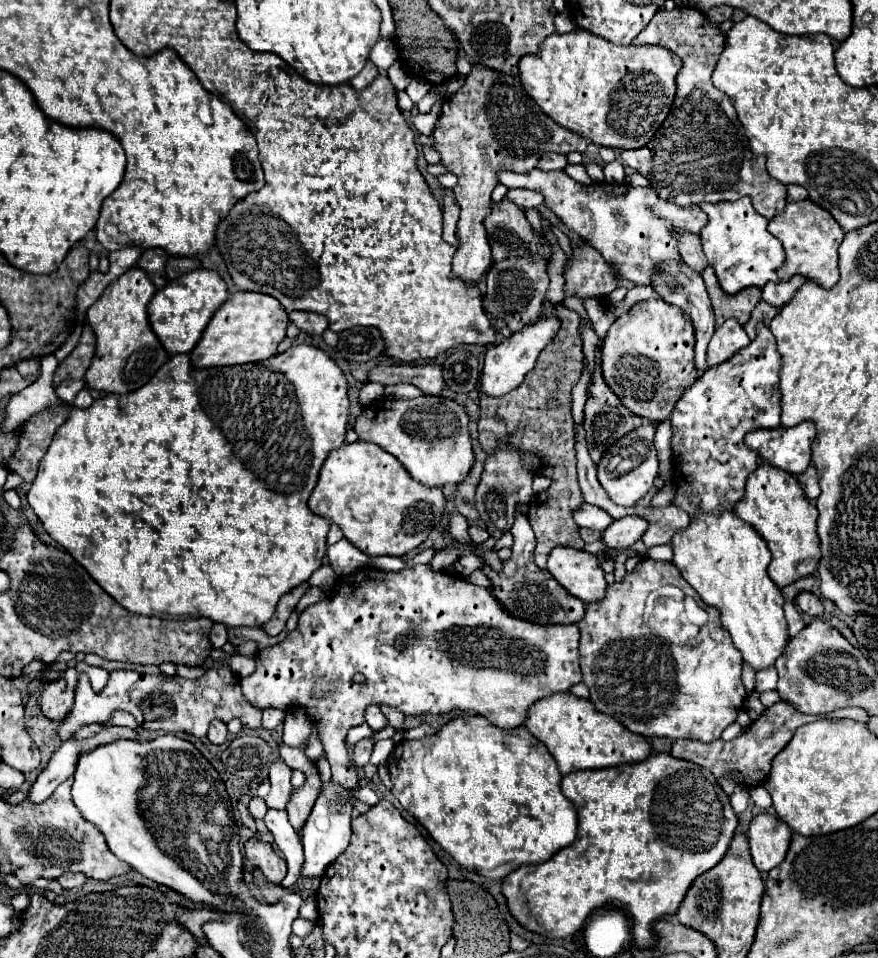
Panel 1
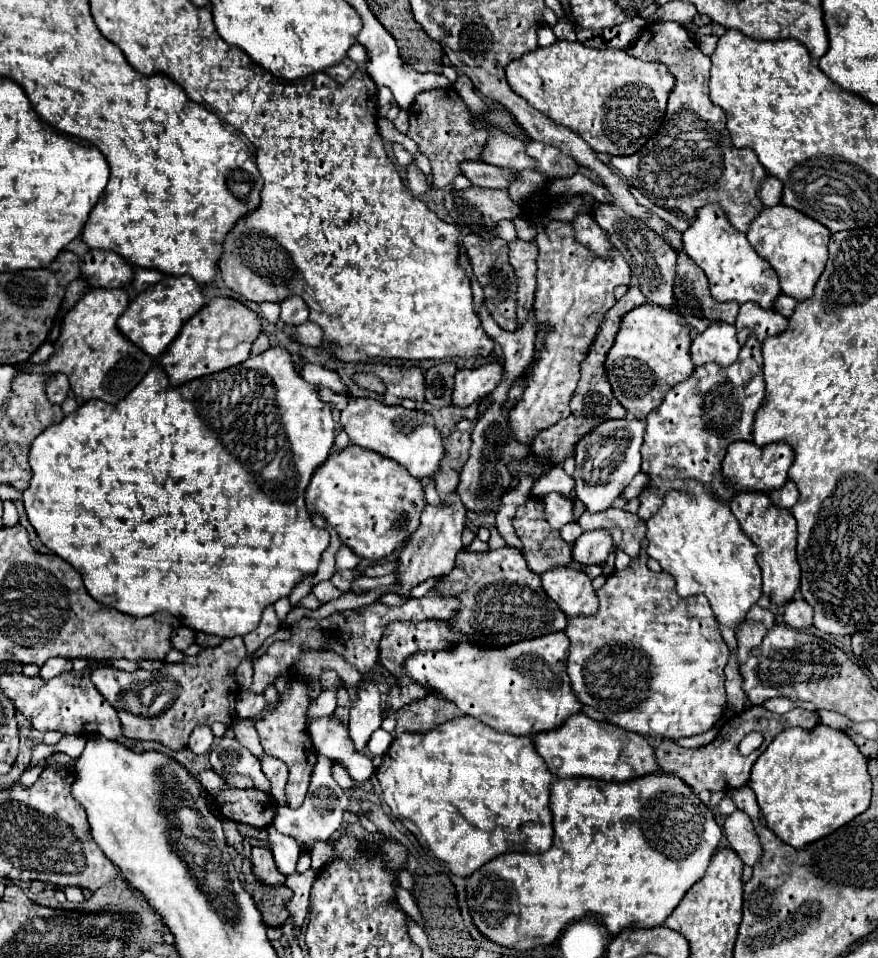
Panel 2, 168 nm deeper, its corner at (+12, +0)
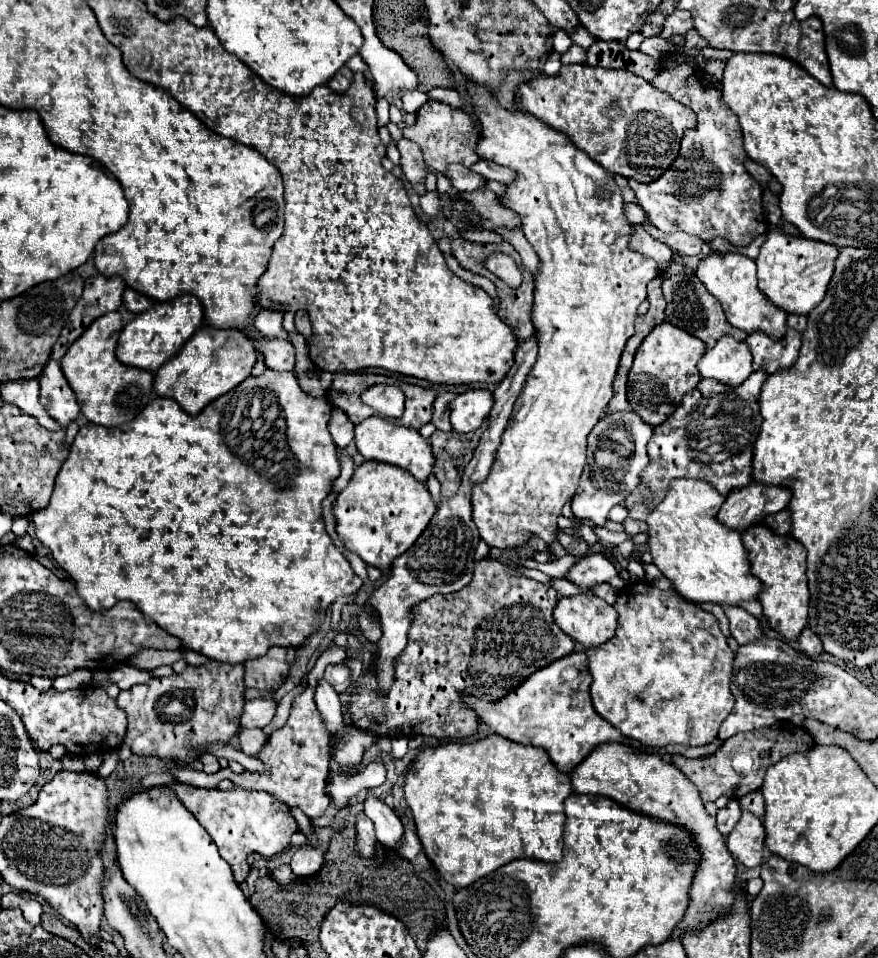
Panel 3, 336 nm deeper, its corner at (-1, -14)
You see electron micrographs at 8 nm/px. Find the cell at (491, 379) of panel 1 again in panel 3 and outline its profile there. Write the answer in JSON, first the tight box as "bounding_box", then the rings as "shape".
{"bounding_box":[450,390,494,434],"shape":[[[470,390],[456,396],[450,404],[450,424],[458,434],[474,432],[486,420],[494,398],[488,390]]]}

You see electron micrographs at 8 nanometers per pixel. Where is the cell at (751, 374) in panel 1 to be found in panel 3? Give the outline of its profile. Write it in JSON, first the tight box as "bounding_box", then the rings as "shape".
{"bounding_box":[622,370,768,520],"shape":[[[758,370],[736,388],[718,380],[700,380],[700,384],[682,398],[678,410],[674,410],[666,422],[654,426],[654,436],[648,442],[650,462],[642,472],[642,482],[636,486],[634,494],[622,502],[622,506],[628,510],[628,518],[646,520],[656,504],[666,496],[672,478],[688,476],[706,480],[722,496],[750,482],[752,446],[762,424],[758,400],[766,378],[768,374]]]}

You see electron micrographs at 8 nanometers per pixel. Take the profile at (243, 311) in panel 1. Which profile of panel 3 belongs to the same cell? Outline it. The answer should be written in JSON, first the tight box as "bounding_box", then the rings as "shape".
{"bounding_box":[154,326,258,414],"shape":[[[200,326],[196,334],[182,346],[176,358],[164,362],[154,374],[154,392],[164,398],[174,398],[182,410],[198,414],[218,396],[236,388],[250,376],[250,370],[258,358],[254,342],[240,330],[214,330]]]}

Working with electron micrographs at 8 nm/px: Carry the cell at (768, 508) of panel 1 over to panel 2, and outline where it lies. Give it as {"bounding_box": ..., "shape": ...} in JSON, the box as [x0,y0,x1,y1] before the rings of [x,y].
{"bounding_box":[731,492,801,604],"shape":[[[739,492],[731,500],[731,512],[739,520],[743,532],[757,546],[757,562],[763,572],[763,594],[775,604],[785,604],[799,588],[801,568],[797,562],[797,524],[789,510],[777,508],[765,492]]]}

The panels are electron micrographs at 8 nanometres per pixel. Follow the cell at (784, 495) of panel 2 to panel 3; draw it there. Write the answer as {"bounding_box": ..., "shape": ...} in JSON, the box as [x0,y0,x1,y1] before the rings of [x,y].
{"bounding_box":[764,510,792,534],"shape":[[[782,510],[782,512],[778,512],[778,514],[772,514],[772,516],[768,516],[768,518],[764,520],[764,524],[766,524],[770,530],[778,532],[778,534],[788,534],[788,532],[790,532],[790,526],[792,526],[790,512],[788,512],[788,510]]]}

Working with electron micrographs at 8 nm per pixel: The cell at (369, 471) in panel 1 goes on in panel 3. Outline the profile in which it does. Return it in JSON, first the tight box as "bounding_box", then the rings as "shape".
{"bounding_box":[334,460,436,570],"shape":[[[376,460],[360,464],[348,486],[334,500],[336,532],[340,540],[368,566],[380,570],[390,570],[394,558],[404,554],[424,532],[434,512],[436,504],[426,484],[418,482],[408,470]]]}

